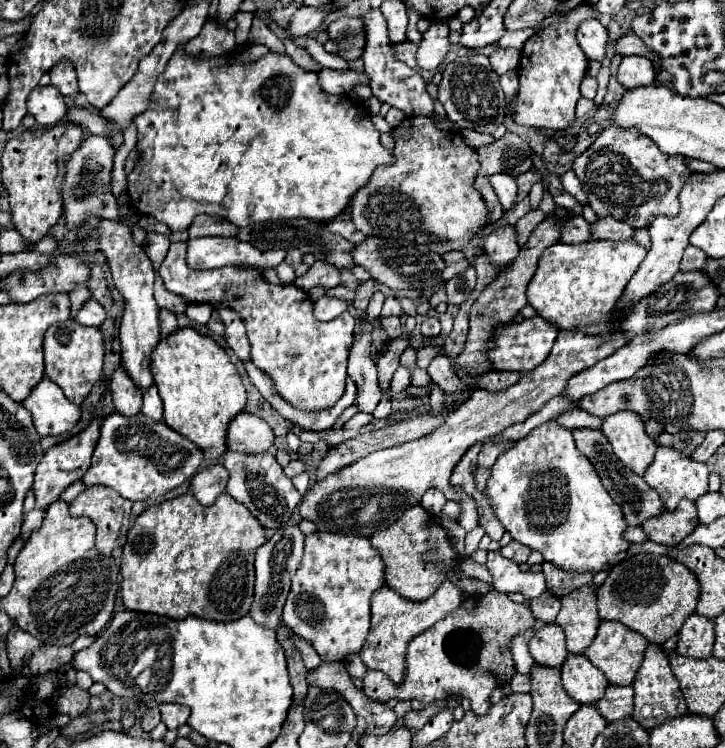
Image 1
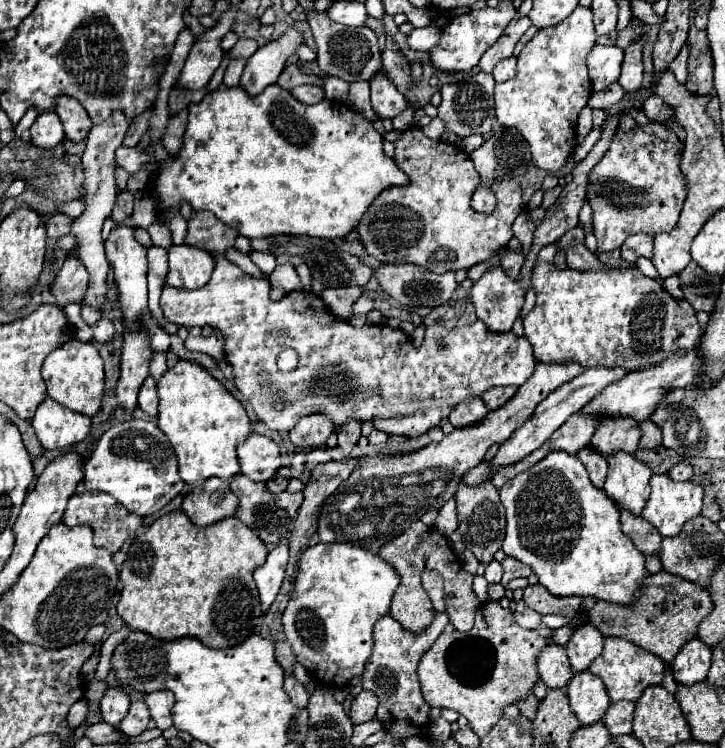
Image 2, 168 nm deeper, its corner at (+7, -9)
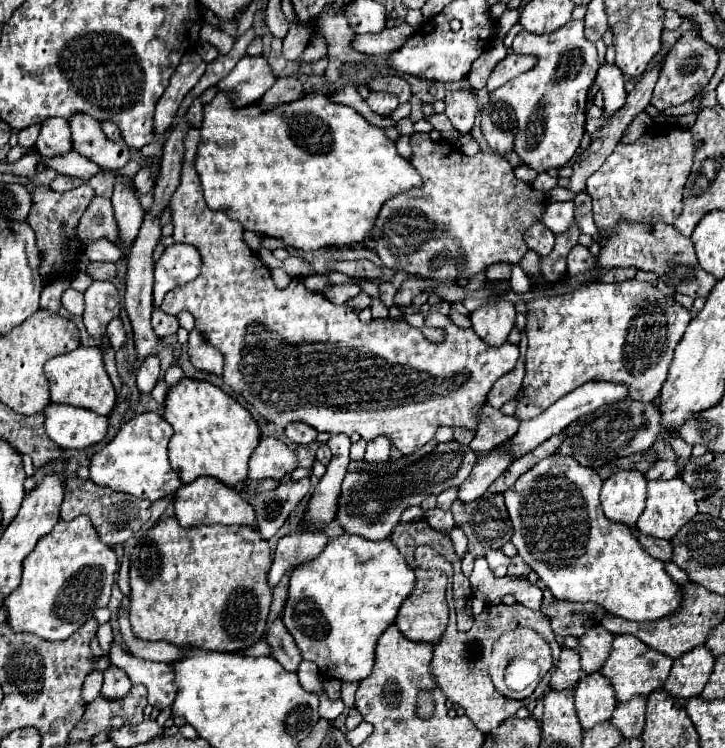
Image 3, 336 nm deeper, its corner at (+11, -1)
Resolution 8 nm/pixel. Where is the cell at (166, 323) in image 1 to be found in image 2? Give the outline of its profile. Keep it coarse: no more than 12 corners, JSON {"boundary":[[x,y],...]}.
{"boundary":[[155,353],[149,375],[160,379],[168,369],[165,353]]}

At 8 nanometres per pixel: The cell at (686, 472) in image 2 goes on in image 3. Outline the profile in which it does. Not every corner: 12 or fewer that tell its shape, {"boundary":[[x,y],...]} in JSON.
{"boundary":[[657,461],[645,473],[647,481],[677,477],[673,461]]}

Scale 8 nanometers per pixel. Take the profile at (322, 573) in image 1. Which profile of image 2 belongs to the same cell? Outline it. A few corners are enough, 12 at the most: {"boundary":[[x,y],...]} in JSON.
{"boundary":[[367,549],[299,559],[283,633],[325,687],[361,675],[399,577]]}

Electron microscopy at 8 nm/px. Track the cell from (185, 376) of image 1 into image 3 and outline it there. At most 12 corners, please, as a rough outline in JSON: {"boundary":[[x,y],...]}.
{"boundary":[[181,379],[163,417],[183,483],[247,479],[253,415],[211,383]]}

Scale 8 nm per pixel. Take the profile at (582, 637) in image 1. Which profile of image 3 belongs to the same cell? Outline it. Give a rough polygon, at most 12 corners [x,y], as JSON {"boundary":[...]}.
{"boundary":[[595,625],[579,639],[581,667],[601,671],[613,635]]}

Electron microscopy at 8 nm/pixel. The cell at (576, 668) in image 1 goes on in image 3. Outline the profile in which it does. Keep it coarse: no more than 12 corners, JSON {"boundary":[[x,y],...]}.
{"boundary":[[601,673],[575,687],[583,729],[609,721],[617,707],[613,685]]}

